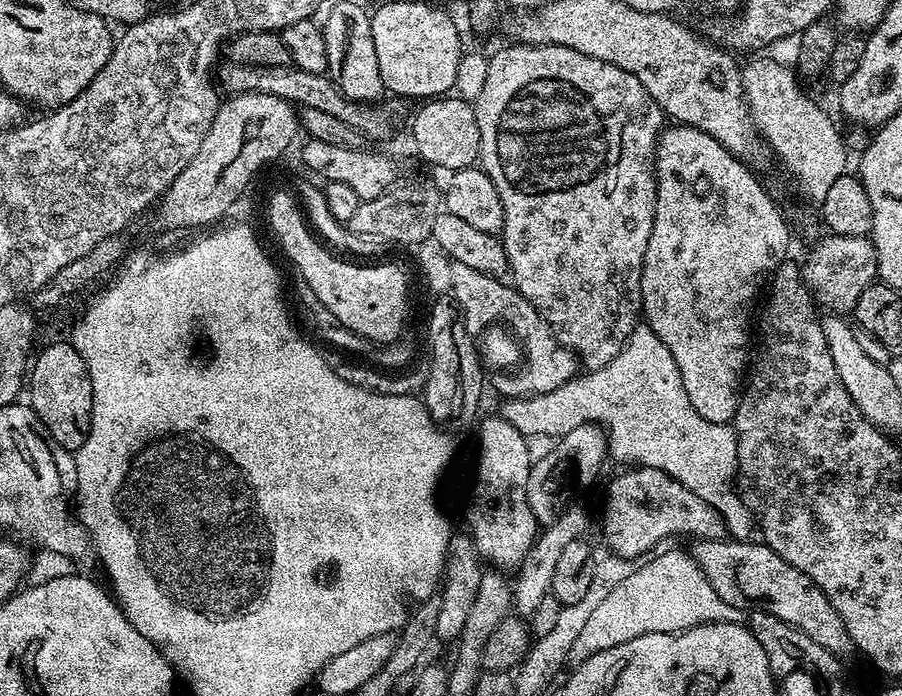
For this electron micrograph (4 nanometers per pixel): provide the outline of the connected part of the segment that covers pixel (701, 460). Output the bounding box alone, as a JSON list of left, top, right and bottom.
[498,322,754,541]

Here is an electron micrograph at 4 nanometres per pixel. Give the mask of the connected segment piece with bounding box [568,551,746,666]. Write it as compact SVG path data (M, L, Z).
M687 551L664 552L645 559L636 567L630 578L625 578L611 594L594 609L577 640L570 645L568 664L575 666L586 662L602 650L622 646L642 634L685 632L700 624L744 624L743 608L730 606L718 596L718 590L710 586L706 574L696 565L696 560Z

